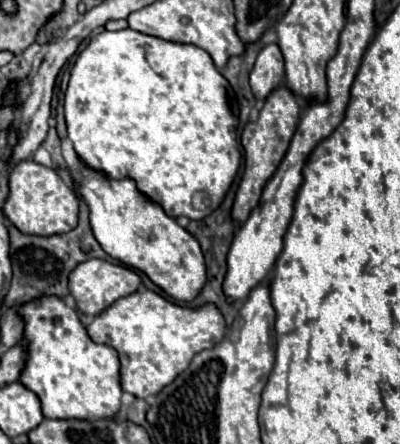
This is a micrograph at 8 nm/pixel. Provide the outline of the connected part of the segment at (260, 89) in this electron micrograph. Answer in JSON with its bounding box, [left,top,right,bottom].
[250,43,284,99]

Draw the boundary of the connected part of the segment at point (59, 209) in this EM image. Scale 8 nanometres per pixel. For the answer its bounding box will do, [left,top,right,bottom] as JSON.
[4,161,78,235]

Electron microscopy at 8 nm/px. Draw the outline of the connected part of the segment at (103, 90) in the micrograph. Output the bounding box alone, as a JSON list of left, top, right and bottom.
[64,29,242,219]

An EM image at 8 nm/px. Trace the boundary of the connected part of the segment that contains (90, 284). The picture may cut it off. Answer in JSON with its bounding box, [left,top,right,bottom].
[70,259,142,315]

